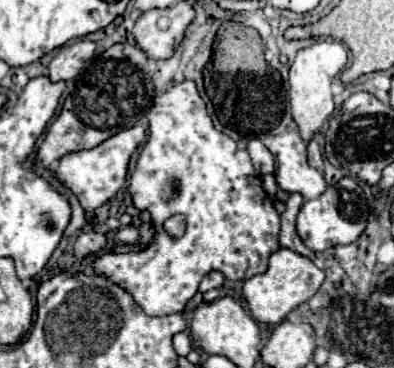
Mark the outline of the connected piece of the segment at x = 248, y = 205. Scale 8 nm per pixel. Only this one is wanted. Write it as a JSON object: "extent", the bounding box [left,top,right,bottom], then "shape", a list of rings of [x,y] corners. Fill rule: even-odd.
{"extent":[90,79,280,317],"shape":[[[184,79],[182,83],[174,83],[164,93],[156,95],[154,105],[148,113],[148,121],[150,135],[140,151],[136,171],[130,177],[128,191],[132,195],[134,207],[138,207],[140,211],[146,209],[152,215],[152,243],[144,251],[120,255],[104,253],[96,257],[90,267],[96,275],[102,275],[114,285],[128,291],[146,315],[160,317],[184,311],[186,303],[198,291],[202,277],[210,271],[220,271],[230,281],[250,279],[264,273],[268,269],[270,255],[280,249],[280,215],[276,213],[266,191],[262,189],[260,177],[254,171],[248,151],[240,151],[232,137],[214,129],[214,121],[194,81]],[[176,213],[182,213],[186,217],[186,235],[182,239],[168,237],[162,227],[162,223]]]}

